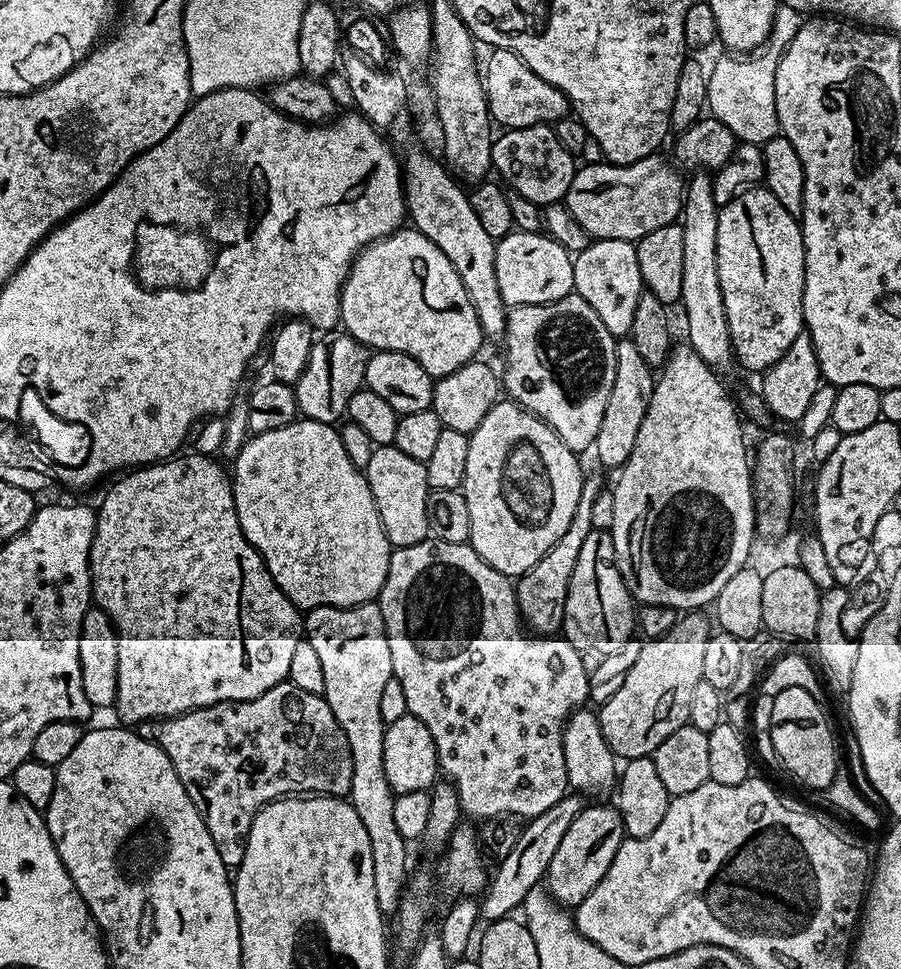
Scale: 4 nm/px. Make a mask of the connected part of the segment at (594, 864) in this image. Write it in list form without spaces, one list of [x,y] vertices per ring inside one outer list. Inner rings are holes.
[[[589,803],[585,806],[578,818],[570,822],[570,830],[562,834],[562,842],[554,858],[550,858],[546,888],[552,899],[561,906],[581,904],[586,894],[590,894],[590,890],[602,882],[602,874],[610,870],[610,862],[614,862],[614,854],[618,854],[618,846],[622,846],[624,839],[624,823],[617,808],[611,803]]]

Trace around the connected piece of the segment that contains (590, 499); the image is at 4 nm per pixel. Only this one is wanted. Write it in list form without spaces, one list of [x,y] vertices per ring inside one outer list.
[[[592,474],[585,475],[582,494],[578,498],[578,510],[574,510],[574,518],[566,529],[566,534],[562,534],[562,538],[554,542],[551,550],[529,572],[525,572],[515,581],[516,605],[525,629],[541,636],[550,636],[561,631],[568,597],[568,579],[574,574],[574,566],[578,566],[578,554],[582,554],[582,542],[586,542],[586,534],[594,530],[591,511],[601,491],[599,478]]]

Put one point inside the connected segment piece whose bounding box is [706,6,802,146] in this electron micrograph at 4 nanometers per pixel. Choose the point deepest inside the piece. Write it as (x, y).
(741, 95)

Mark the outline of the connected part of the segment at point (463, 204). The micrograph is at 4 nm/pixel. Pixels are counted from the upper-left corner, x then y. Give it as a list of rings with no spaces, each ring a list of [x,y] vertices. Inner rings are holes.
[[[410,148],[405,156],[402,156],[402,178],[405,182],[405,209],[413,227],[416,227],[424,237],[430,238],[432,242],[448,258],[462,278],[463,285],[470,297],[471,305],[478,314],[480,329],[485,337],[491,341],[501,339],[505,330],[507,320],[507,307],[501,292],[498,290],[496,271],[493,268],[494,254],[496,253],[495,241],[490,238],[483,229],[474,212],[469,193],[462,190],[463,185],[451,174],[451,171],[439,160],[434,160],[430,155],[418,148]]]

